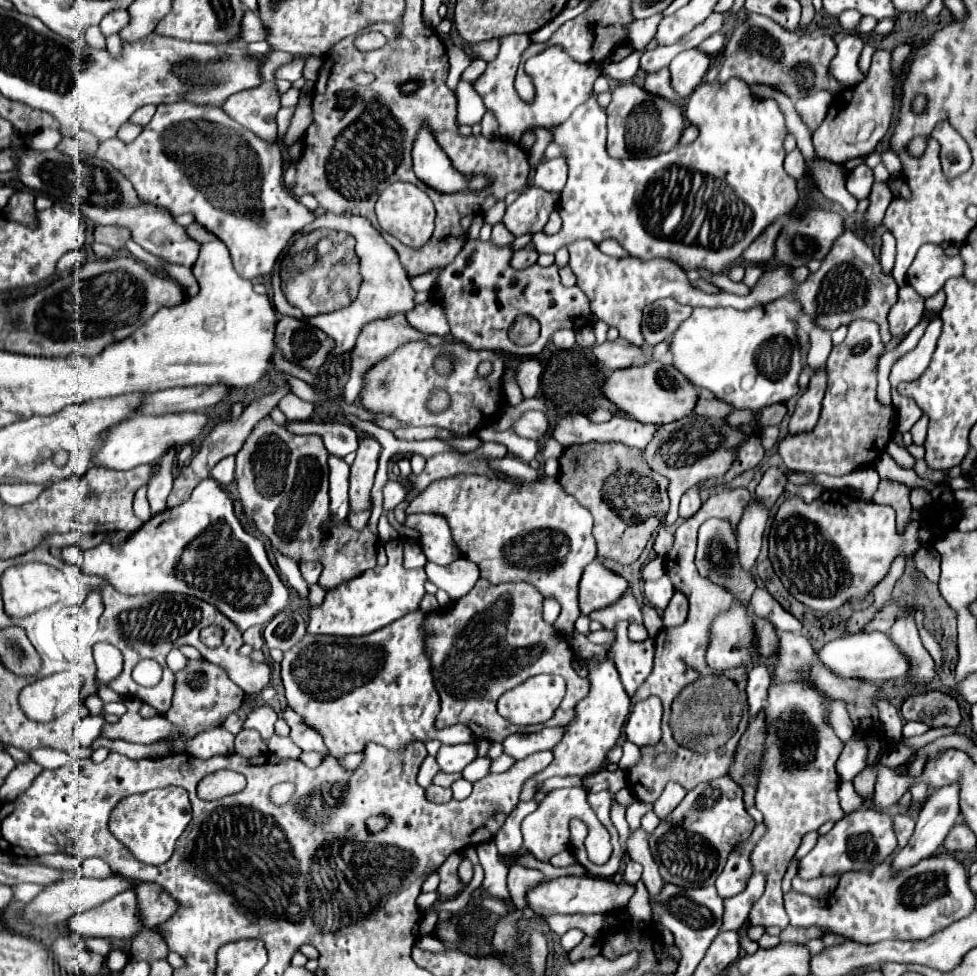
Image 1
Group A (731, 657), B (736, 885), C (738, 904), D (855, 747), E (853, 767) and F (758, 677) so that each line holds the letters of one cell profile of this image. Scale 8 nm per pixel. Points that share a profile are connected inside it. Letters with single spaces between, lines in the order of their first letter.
A
B
C
D E
F

